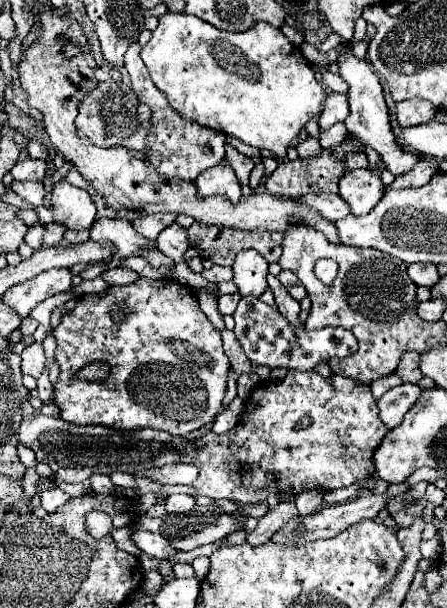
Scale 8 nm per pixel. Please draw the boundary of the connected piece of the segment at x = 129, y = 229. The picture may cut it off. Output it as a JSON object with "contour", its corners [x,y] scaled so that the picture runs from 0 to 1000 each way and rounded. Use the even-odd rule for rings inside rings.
{"contour":[[[215,360],[201,377],[201,393],[246,393],[260,403],[260,423],[313,419],[318,406],[336,406],[340,396],[309,387],[286,360]]]}

